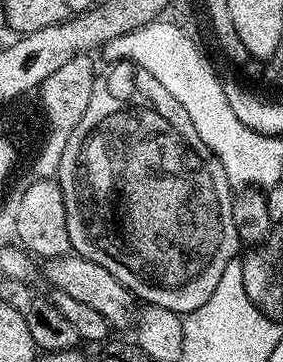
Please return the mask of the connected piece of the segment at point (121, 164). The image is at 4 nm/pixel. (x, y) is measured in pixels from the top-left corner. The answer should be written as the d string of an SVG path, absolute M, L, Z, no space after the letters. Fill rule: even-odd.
M130 61L113 63L106 69L108 71L100 70L96 74L93 93L89 93L89 109L85 109L81 121L77 121L77 129L73 129L69 141L65 141L65 153L61 153L57 182L65 201L65 225L69 225L73 233L87 231L88 237L108 255L108 260L116 259L141 282L148 283L153 290L159 291L158 306L176 311L182 317L193 309L201 309L201 305L205 305L205 301L213 297L213 289L217 289L221 273L225 273L225 265L229 265L229 261L240 254L238 251L241 250L241 244L233 225L231 208L233 188L227 180L225 169L219 163L219 156L211 152L211 146L201 137L201 133L193 129L193 121L189 121L185 105L181 105L181 101L177 101L177 97L173 97L173 93L169 93L169 89L165 89L165 85L161 85L161 81L153 77L153 73L149 73L149 69L141 69L141 65Z

